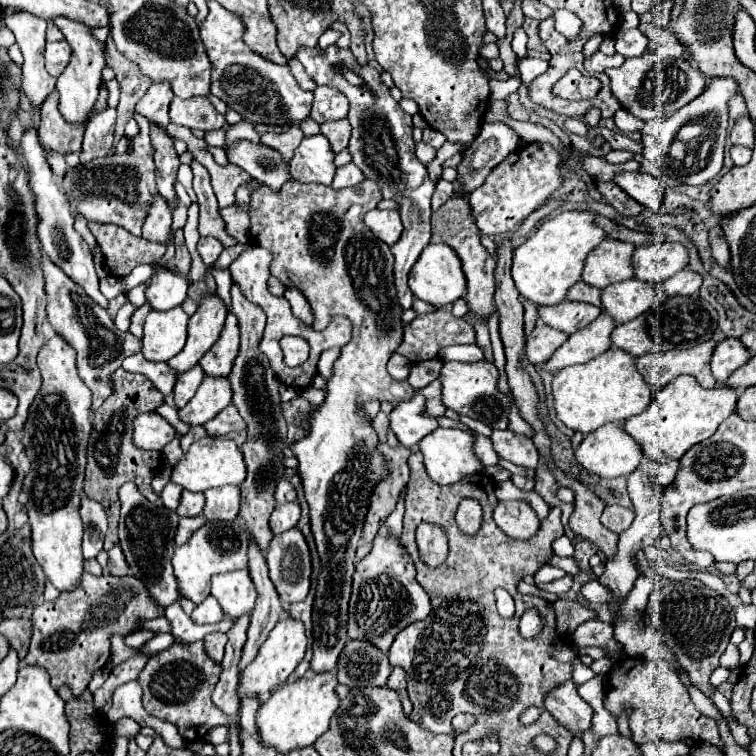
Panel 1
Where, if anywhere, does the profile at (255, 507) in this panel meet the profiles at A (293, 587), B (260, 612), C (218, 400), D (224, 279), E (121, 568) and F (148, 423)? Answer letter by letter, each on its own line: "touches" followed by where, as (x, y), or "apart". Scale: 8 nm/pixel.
A: touches (269, 543)
B: touches (257, 546)
C: touches (231, 389)
D: touches (230, 294)
E: apart
F: apart

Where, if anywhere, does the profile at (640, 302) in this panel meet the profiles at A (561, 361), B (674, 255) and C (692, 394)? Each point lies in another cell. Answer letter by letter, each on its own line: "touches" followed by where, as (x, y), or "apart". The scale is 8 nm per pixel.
A: touches (611, 316)
B: touches (644, 280)
C: apart

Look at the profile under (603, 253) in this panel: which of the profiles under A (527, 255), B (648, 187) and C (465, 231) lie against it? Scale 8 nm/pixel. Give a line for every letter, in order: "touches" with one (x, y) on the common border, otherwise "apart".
A: touches (587, 256)
B: apart
C: apart

